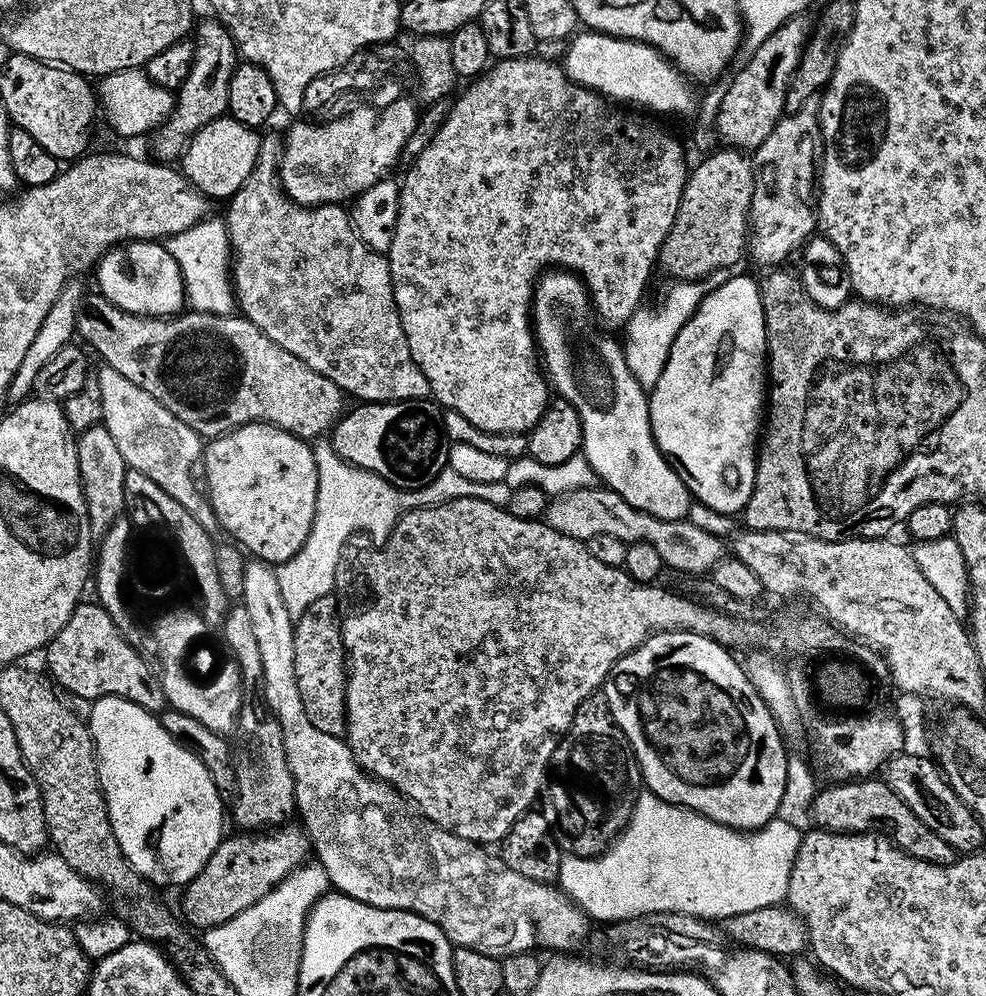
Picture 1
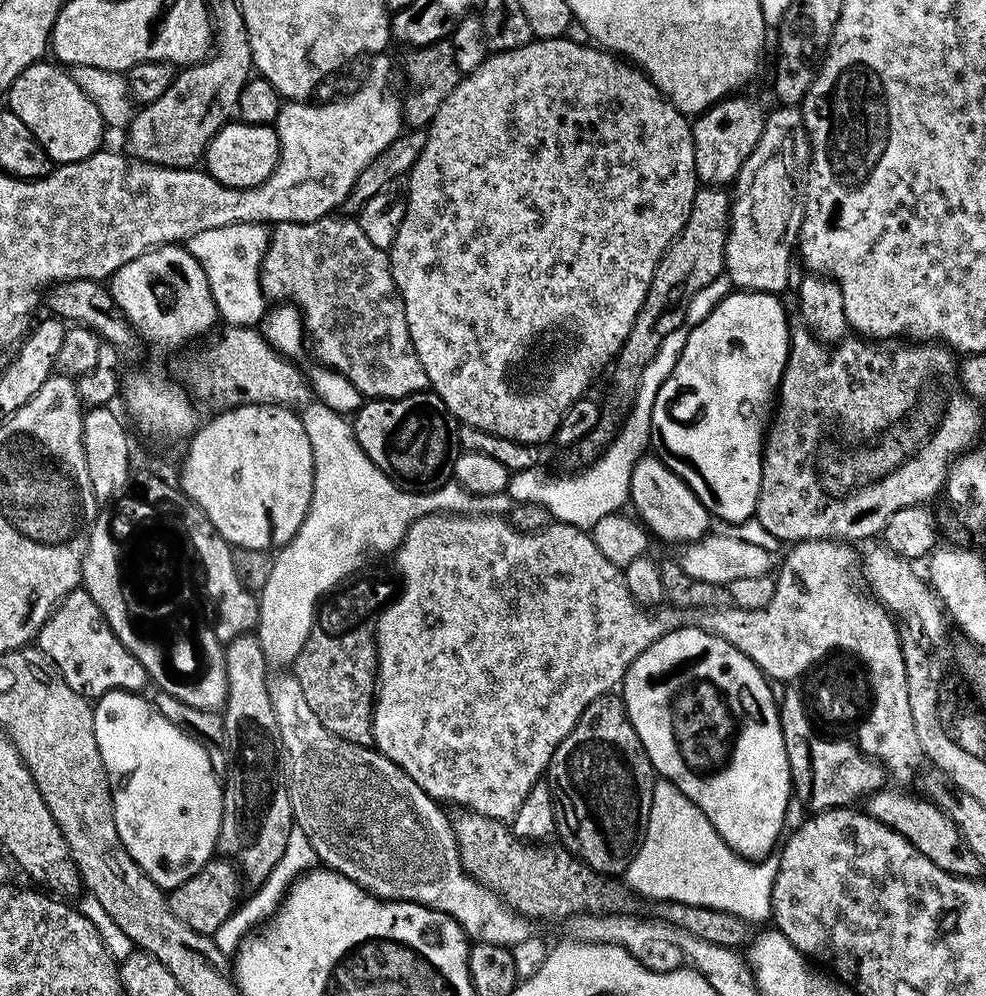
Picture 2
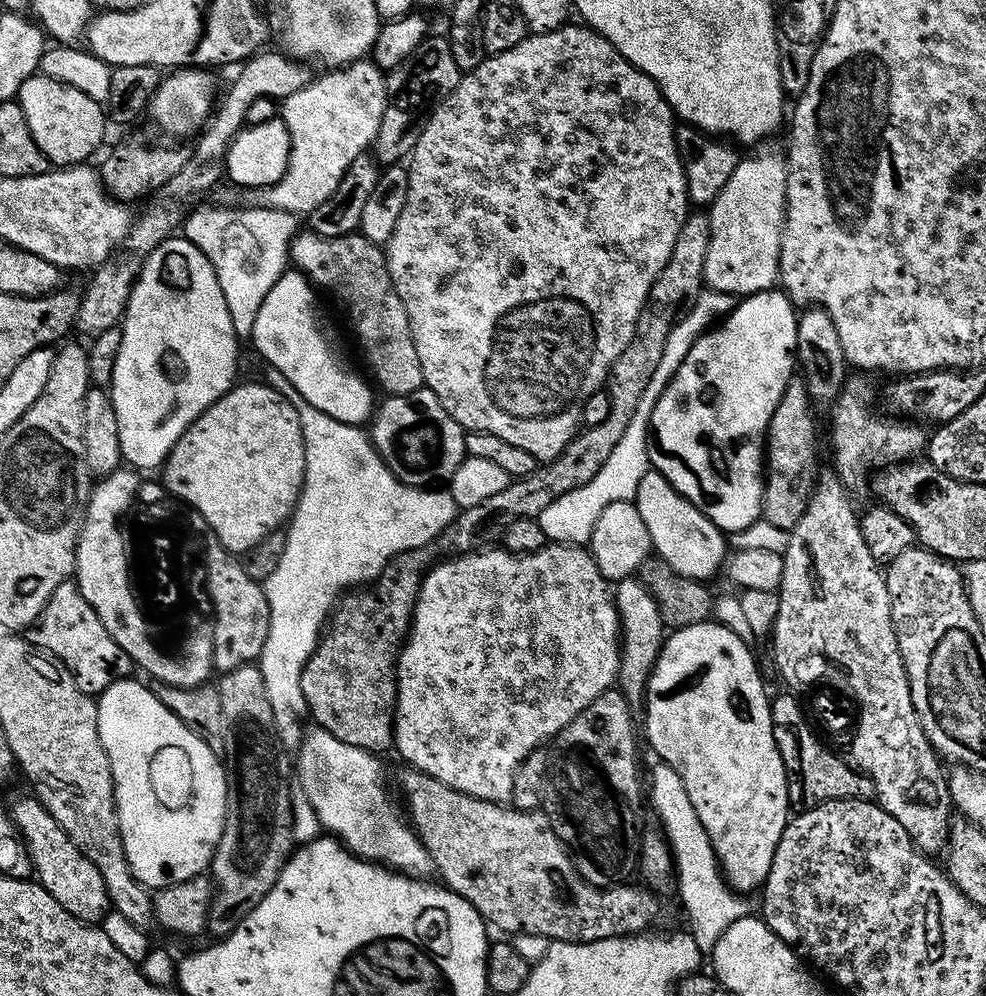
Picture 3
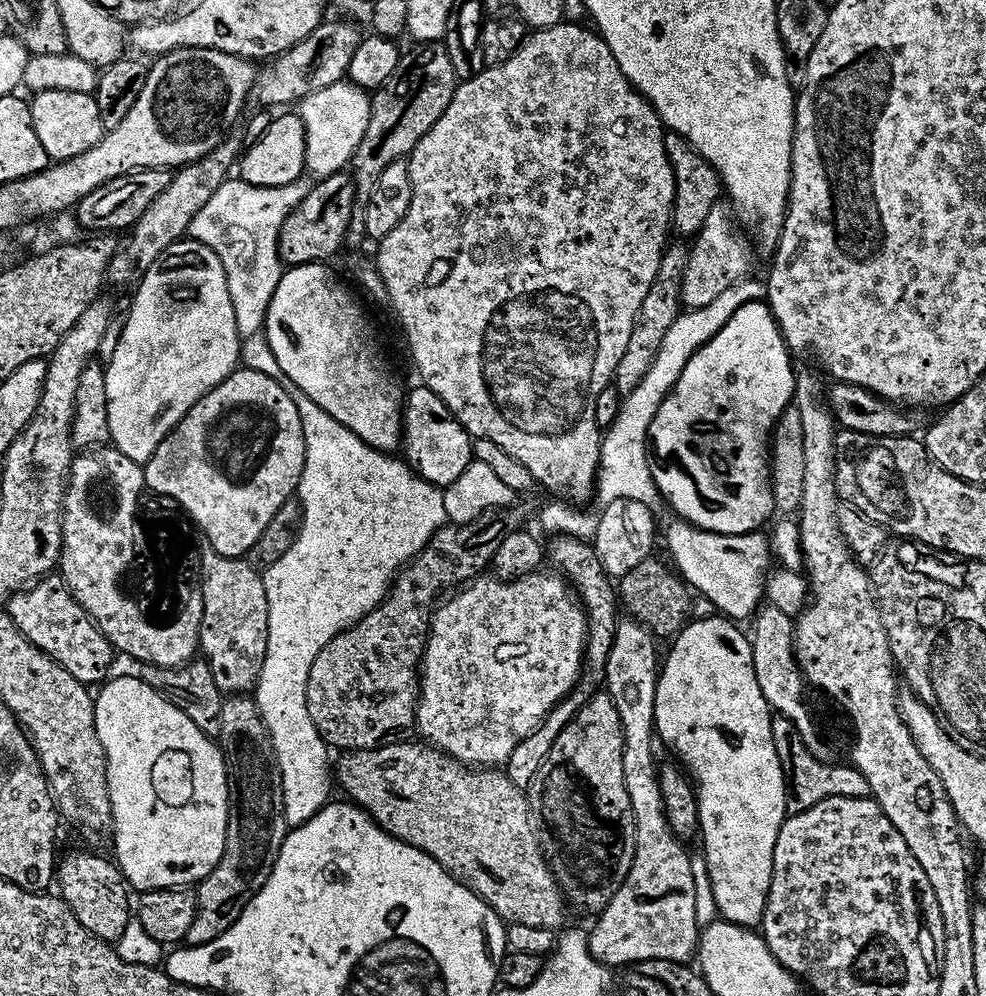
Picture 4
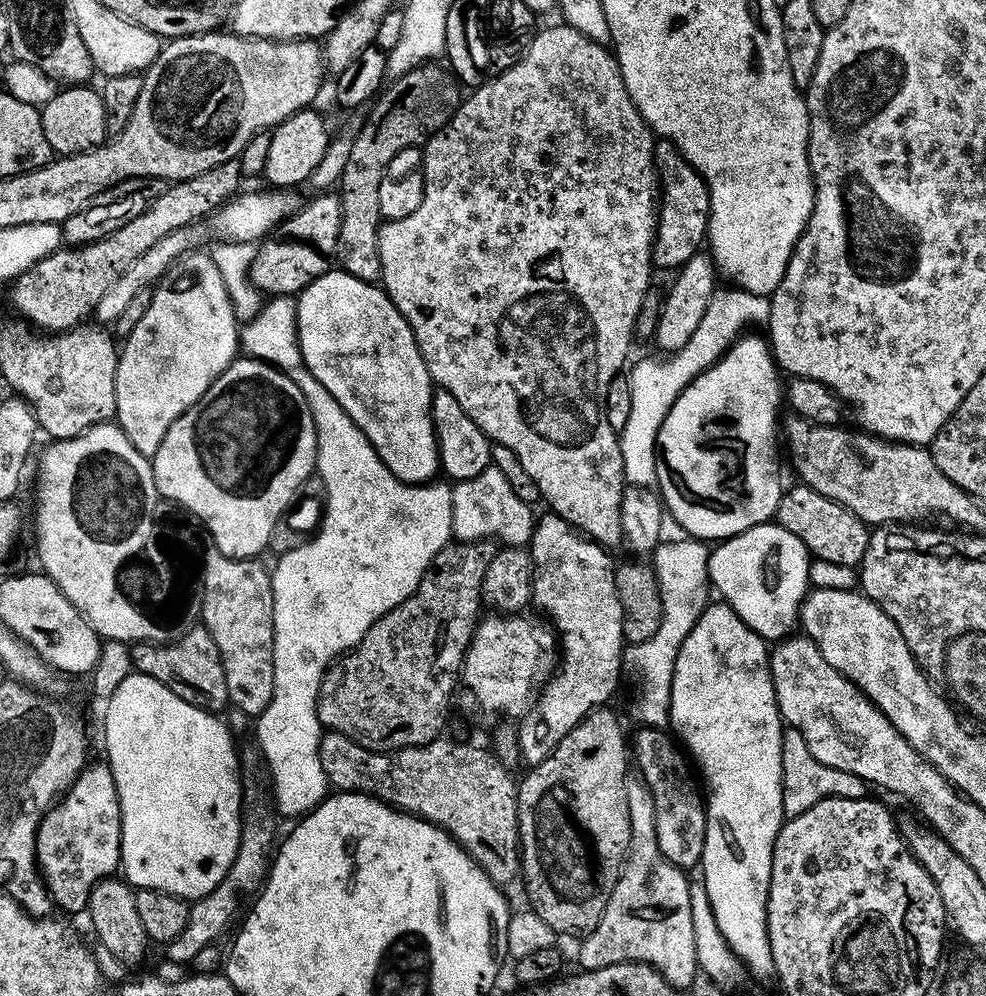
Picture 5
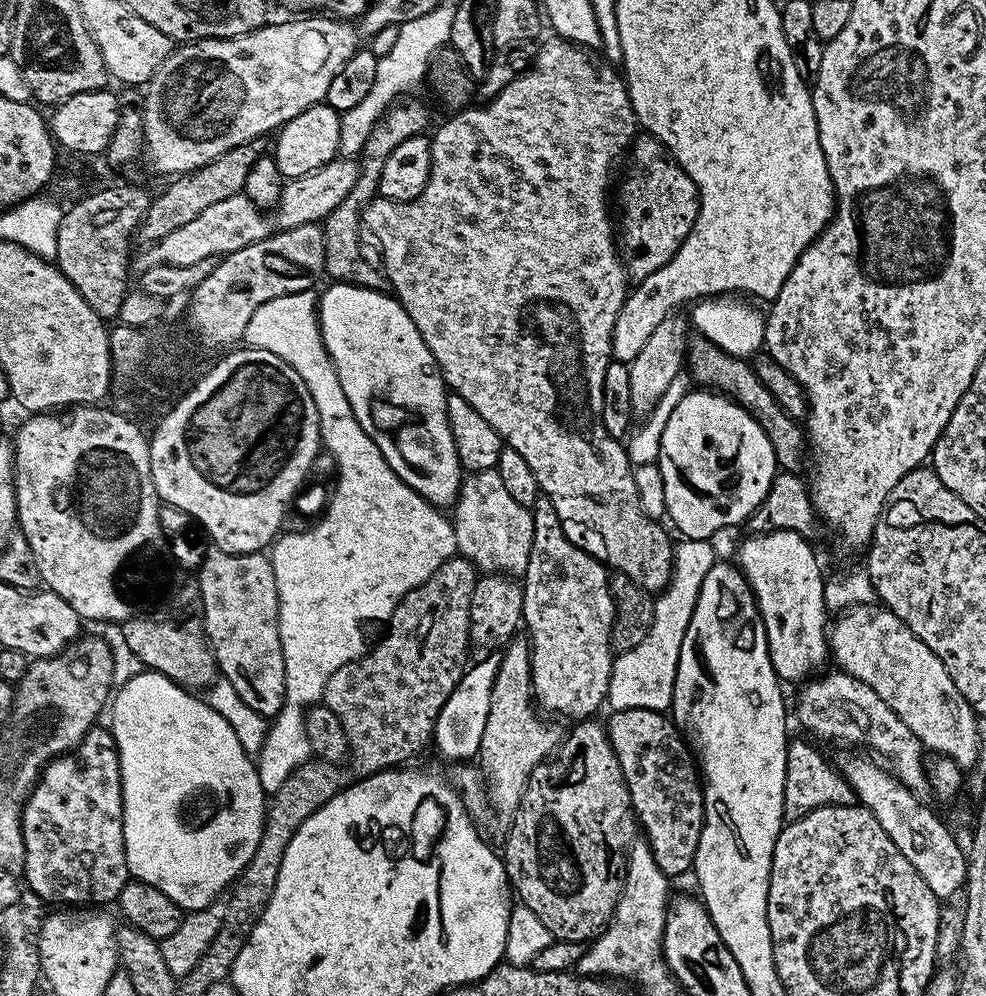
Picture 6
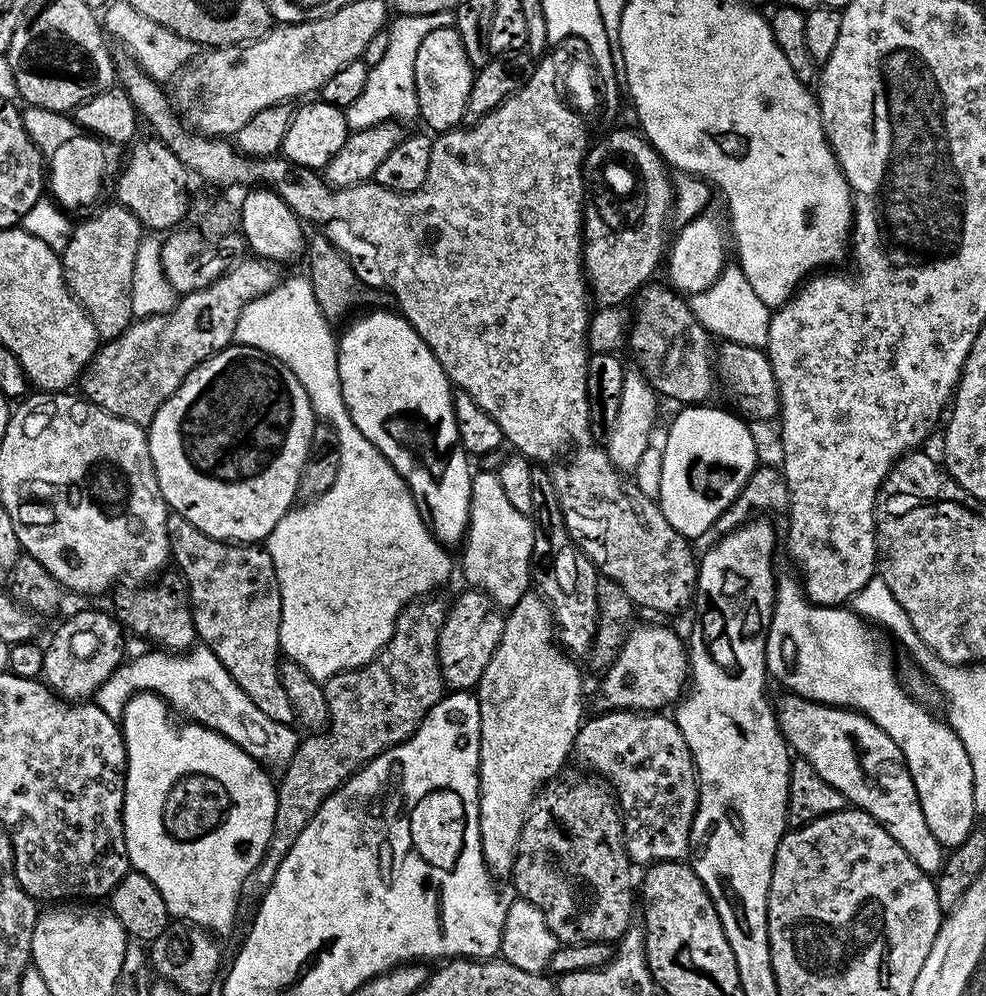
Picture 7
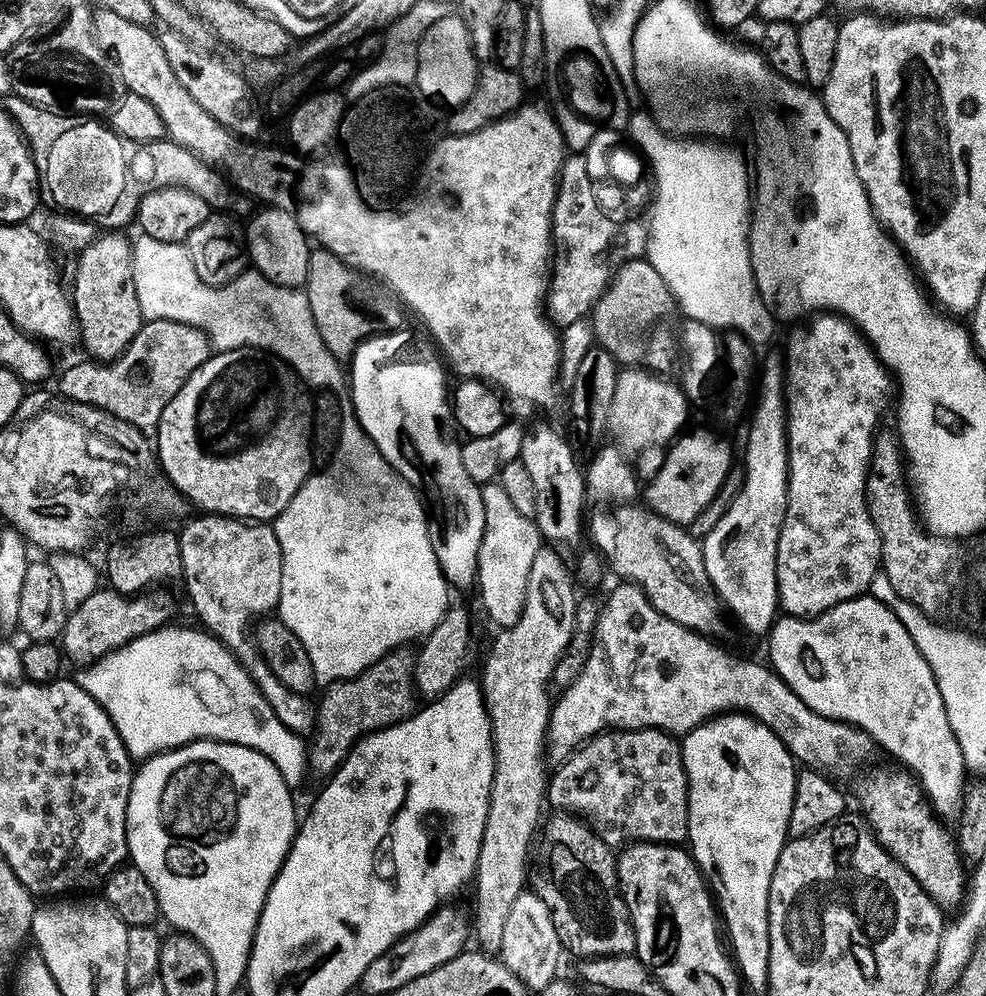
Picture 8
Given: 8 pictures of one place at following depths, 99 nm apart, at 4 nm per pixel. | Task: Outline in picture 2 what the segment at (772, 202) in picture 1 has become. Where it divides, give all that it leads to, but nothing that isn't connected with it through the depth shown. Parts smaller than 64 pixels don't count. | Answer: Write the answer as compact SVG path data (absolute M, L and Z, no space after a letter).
M776 106L765 115L762 138L742 162L730 192L728 237L724 246L724 271L737 289L783 293L788 284L788 263L794 260L794 237L798 232L798 180L796 184L796 139L801 139L804 114L796 106Z

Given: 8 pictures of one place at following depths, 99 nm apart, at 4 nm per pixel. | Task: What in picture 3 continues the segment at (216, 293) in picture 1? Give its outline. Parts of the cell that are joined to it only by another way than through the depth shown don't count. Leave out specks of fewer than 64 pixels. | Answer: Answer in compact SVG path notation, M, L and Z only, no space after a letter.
M200 208L197 212L189 211L182 225L182 235L185 240L194 242L206 258L214 266L218 274L218 286L222 286L222 294L226 294L226 306L230 306L230 322L234 322L237 337L251 337L254 330L254 318L258 318L258 306L262 306L262 298L270 294L274 282L290 264L290 249L292 238L297 235L297 217L290 212L274 210L273 208Z

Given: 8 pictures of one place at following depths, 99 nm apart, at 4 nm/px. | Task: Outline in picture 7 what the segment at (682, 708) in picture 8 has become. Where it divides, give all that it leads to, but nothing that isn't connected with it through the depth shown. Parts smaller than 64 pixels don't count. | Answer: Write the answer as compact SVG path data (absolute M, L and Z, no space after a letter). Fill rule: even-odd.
M637 623L635 627L631 629L624 640L624 645L621 646L620 652L614 658L611 665L609 665L607 671L603 673L602 678L604 678L604 685L601 686L600 692L604 695L604 700L609 709L612 710L631 710L633 712L655 712L657 710L664 710L664 708L669 704L669 706L675 705L677 701L681 699L682 693L685 691L686 685L690 680L690 669L688 667L688 648L680 641L680 636L676 632L671 632L668 628L663 628L660 624L640 624ZM795 694L785 695L785 700L781 704L775 705L774 711L776 720L780 724L780 732L784 735L784 743L799 759L810 762L834 790L838 790L844 795L845 801L853 808L860 808L866 814L870 814L910 854L922 872L929 874L939 873L944 867L946 859L946 849L930 834L930 826L926 826L926 814L922 814L922 806L918 794L914 790L914 778L910 778L910 770L906 766L906 758L902 750L882 730L874 723L870 717L863 712L849 710L831 704L819 704L816 700L807 700L805 696Z

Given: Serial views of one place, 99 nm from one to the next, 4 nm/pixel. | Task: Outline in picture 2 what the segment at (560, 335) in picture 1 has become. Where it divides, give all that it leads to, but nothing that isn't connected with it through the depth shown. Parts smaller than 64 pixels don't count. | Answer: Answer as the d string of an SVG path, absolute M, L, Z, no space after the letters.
M645 454L636 461L628 494L631 507L636 507L635 515L655 539L657 536L660 540L669 540L675 546L683 546L691 544L693 540L701 540L709 531L708 509L688 489L686 482L682 482L682 478L670 471L655 454Z

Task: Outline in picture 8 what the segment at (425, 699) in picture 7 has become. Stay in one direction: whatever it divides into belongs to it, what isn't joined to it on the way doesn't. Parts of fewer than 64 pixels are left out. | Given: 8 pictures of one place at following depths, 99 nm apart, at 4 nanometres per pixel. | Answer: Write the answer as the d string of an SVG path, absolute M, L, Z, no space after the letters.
M408 646L396 648L364 672L351 676L349 680L333 680L325 688L328 689L324 697L316 704L316 731L310 737L307 750L311 775L328 778L338 771L340 763L364 736L400 724L417 711L416 658L413 649Z

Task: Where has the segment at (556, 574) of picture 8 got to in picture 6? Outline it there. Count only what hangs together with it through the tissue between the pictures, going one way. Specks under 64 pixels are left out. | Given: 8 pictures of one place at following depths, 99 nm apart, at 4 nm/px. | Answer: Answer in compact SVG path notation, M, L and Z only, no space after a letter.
M524 638L509 640L502 655L504 657L492 680L492 689L486 692L490 714L486 714L486 730L482 730L478 764L482 769L484 787L488 790L489 809L504 818L510 818L518 810L530 774L555 753L562 739L562 732L536 717L529 641Z

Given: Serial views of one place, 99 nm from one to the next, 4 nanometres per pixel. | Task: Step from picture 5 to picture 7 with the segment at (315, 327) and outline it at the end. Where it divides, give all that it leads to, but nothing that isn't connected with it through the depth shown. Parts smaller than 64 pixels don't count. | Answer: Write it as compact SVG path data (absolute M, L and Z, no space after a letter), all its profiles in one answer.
M372 310L369 316L356 320L338 336L338 378L342 398L350 418L358 430L398 470L420 512L426 513L432 537L445 546L459 545L468 530L470 518L470 490L473 469L468 469L470 457L464 451L452 405L453 385L442 370L438 358L417 334L414 326L403 316L392 312Z

